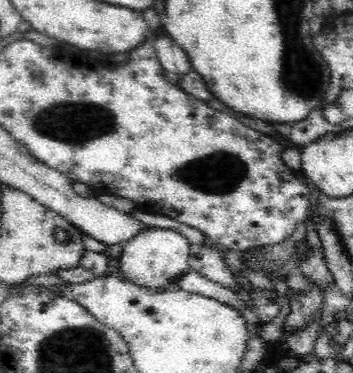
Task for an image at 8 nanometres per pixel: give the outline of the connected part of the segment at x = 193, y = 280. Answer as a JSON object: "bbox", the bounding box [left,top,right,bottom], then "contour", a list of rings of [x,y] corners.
{"bbox":[173,268,248,310],"contour":[[[193,268],[179,274],[173,282],[175,282],[174,288],[201,294],[208,298],[215,298],[220,302],[234,307],[236,310],[248,309],[246,303],[234,291],[231,291],[228,287],[224,287],[221,284],[212,282],[209,278],[198,274]]]}

